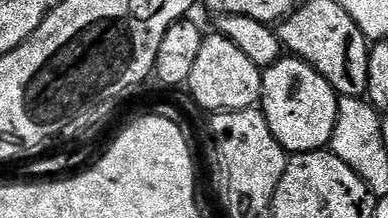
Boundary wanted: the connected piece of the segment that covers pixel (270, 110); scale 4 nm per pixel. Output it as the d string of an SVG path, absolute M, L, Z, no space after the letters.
M292 55L282 56L261 74L259 108L271 127L271 135L279 139L286 154L313 153L325 149L333 140L339 94L305 61Z

